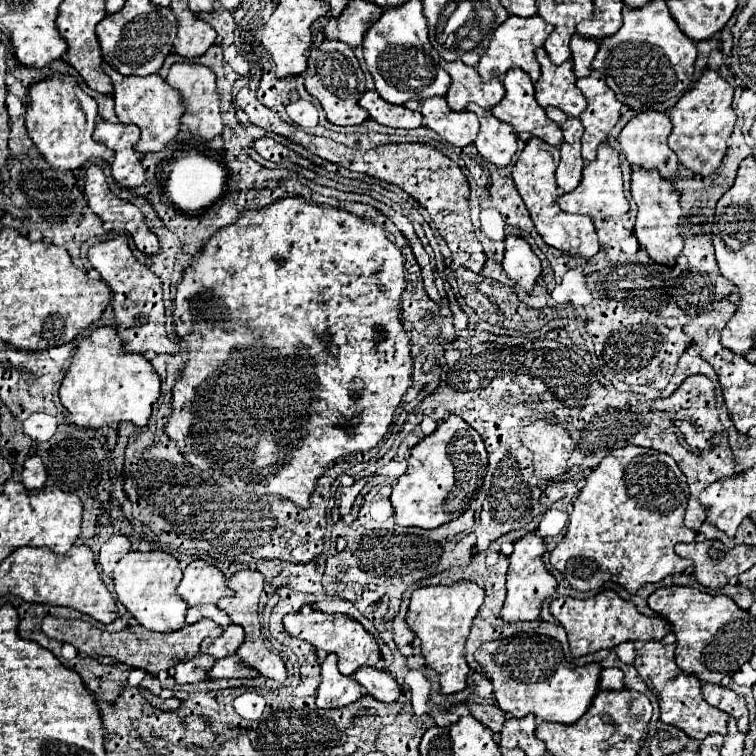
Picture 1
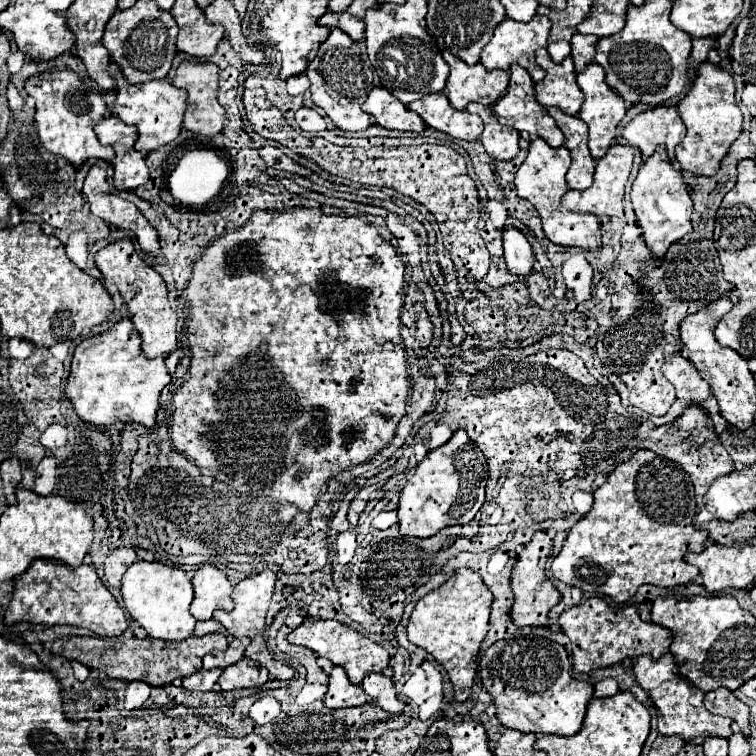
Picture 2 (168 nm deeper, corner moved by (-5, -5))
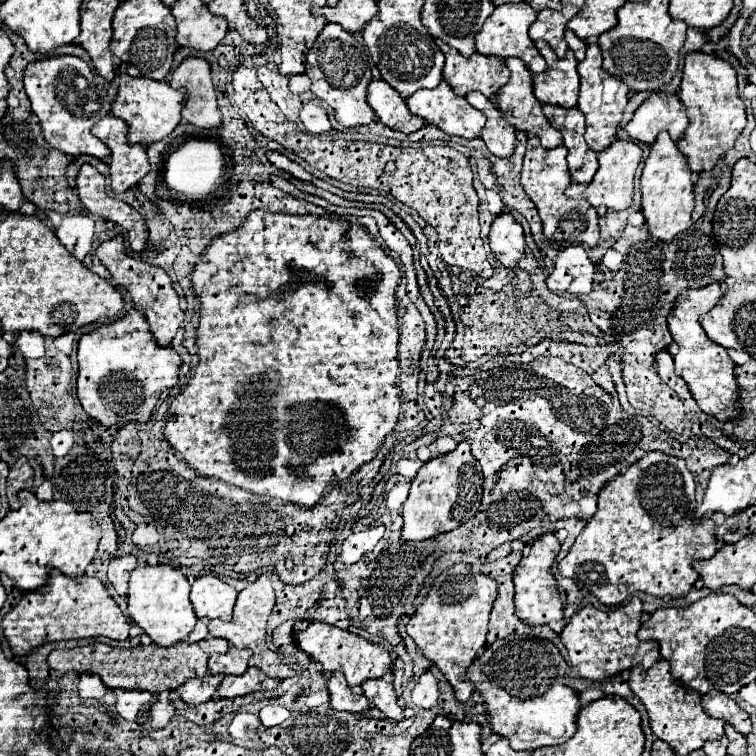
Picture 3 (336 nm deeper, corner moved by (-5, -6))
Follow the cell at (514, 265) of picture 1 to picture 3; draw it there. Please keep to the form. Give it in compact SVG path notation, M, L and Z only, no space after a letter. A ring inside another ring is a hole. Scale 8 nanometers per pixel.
M507 212L495 216L489 232L489 244L495 258L505 268L513 268L515 262L525 254L525 238L521 224L515 222L515 218Z

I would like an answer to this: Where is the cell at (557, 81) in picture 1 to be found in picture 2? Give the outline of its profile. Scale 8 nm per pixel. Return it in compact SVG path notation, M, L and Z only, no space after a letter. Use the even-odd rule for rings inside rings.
M537 49L535 61L547 71L545 79L535 85L537 101L543 107L559 107L567 115L577 115L583 105L583 91L575 81L573 59L553 63L547 49Z

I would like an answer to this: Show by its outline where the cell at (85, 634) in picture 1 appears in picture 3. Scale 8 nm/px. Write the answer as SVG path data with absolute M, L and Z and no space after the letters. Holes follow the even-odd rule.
M205 638L201 642L189 644L189 642L179 642L171 648L163 648L157 644L151 646L135 646L135 648L111 648L105 644L89 644L89 646L79 646L73 650L53 650L49 654L49 666L59 672L91 672L101 676L103 684L111 690L121 688L121 690L147 690L153 694L165 692L165 690L177 690L183 682L189 678L199 678L207 674L207 660L211 654L219 652L225 654L229 648L229 642L223 638Z

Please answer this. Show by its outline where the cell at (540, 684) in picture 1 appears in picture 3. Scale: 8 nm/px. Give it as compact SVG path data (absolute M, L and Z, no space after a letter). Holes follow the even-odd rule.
M503 638L503 640L499 640L499 642L493 642L491 646L487 646L485 652L483 652L479 658L475 658L475 662L473 662L473 664L469 666L469 670L467 670L467 678L475 684L475 690L485 698L485 706L487 706L491 730L493 730L495 734L507 738L509 744L511 744L511 748L515 748L515 750L533 752L533 750L543 748L543 746L557 746L557 744L567 742L567 740L575 734L575 730L577 730L577 712L579 712L581 704L579 704L579 698L577 698L577 692L573 692L569 686L563 684L563 674L565 674L565 670L567 670L567 662L565 662L563 656L561 656L559 652L555 652L555 650L557 650L557 646L555 646L553 642L549 642L549 640L539 640L539 638L529 638L529 640L505 640L505 638Z

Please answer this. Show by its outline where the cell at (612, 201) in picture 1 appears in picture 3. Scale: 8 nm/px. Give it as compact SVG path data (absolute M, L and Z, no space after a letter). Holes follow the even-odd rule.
M617 138L599 154L599 170L593 176L591 184L587 184L587 186L571 184L565 190L565 194L569 198L581 196L581 198L585 198L595 208L627 210L631 206L631 202L633 202L633 176L635 176L635 170L639 166L639 162L641 162L641 156L643 156L643 150L641 150L641 146L637 142Z

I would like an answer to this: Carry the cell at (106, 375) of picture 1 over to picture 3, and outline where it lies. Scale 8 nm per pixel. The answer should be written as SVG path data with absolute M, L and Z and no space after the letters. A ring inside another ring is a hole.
M129 310L125 316L103 324L95 328L93 332L87 332L79 340L79 378L77 378L77 396L81 400L83 410L95 418L97 422L105 426L123 428L129 422L147 422L151 418L151 412L161 396L163 390L173 388L179 378L181 368L181 356L171 346L161 348L155 344L153 336L149 334L149 326L145 322L145 314L141 310Z

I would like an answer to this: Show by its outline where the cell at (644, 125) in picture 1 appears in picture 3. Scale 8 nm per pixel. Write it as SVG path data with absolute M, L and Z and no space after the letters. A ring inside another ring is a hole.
M651 94L633 114L625 130L633 140L653 144L661 130L667 130L671 138L681 140L689 120L677 94Z

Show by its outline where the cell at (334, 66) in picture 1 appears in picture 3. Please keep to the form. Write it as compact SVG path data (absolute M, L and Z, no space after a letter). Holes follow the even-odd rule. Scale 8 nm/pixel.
M327 22L325 28L321 30L321 34L317 36L317 40L313 42L309 54L307 54L307 70L305 74L311 78L311 90L313 94L327 102L335 112L337 112L337 122L343 126L361 126L361 124L369 124L375 118L375 112L371 110L371 106L367 104L367 86L371 82L371 56L367 54L367 46L351 32L345 32L339 24Z

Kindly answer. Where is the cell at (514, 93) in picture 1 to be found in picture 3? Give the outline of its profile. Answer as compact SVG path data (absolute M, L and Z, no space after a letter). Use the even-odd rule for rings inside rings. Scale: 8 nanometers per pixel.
M507 58L505 64L511 70L511 78L497 92L497 108L501 110L503 118L507 118L507 122L511 126L515 126L517 130L521 130L521 132L525 132L529 136L537 136L541 140L543 148L557 148L559 144L563 144L559 130L555 130L549 124L549 120L545 118L545 114L541 110L541 102L533 96L533 82L531 82L531 72L527 70L527 66L519 58Z

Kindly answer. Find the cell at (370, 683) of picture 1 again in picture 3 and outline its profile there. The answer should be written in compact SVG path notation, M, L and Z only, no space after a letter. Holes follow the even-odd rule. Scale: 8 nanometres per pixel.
M379 678L379 680L365 680L361 684L361 688L363 688L363 694L367 696L367 700L371 700L389 720L395 720L395 722L403 720L403 710L397 704L393 684Z

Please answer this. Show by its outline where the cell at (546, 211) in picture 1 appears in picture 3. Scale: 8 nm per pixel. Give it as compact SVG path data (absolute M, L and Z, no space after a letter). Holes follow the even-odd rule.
M531 136L527 140L527 152L521 172L521 186L529 194L529 198L535 202L539 216L543 220L543 234L545 238L553 242L567 242L567 244L587 244L593 248L599 242L599 224L597 224L597 212L589 202L583 202L583 198L573 200L565 196L565 188L571 184L569 168L567 168L567 148L557 146L553 150L545 150L539 144L539 138Z

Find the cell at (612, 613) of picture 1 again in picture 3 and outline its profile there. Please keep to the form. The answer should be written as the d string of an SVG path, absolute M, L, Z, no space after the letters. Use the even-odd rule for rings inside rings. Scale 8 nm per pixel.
M641 600L629 602L629 616L623 612L623 608L603 612L597 610L593 604L587 604L579 612L575 612L569 624L559 634L571 658L569 676L601 682L633 666L643 666L645 670L651 668L659 660L659 646L657 642L639 642L635 636L639 628L641 628Z

